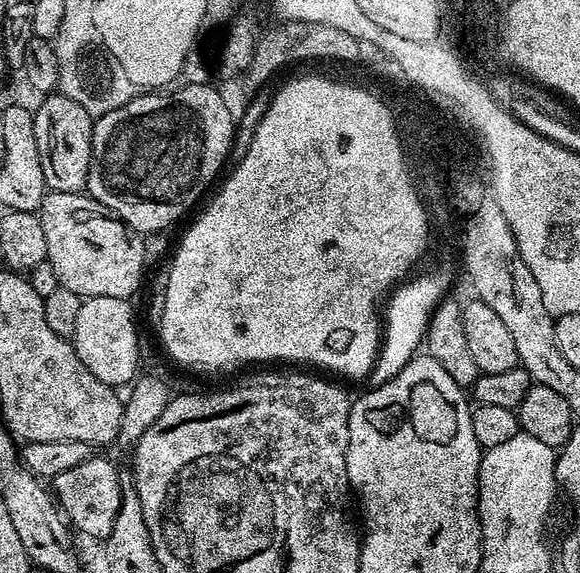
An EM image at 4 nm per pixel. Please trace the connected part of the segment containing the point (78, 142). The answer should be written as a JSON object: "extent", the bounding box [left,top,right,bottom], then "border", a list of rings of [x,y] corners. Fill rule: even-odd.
{"extent":[33,93,94,194],"border":[[[50,93],[40,99],[41,107],[33,110],[35,144],[39,144],[39,164],[43,164],[43,180],[50,191],[80,194],[89,185],[89,165],[93,159],[94,115],[75,104],[66,94]]]}

